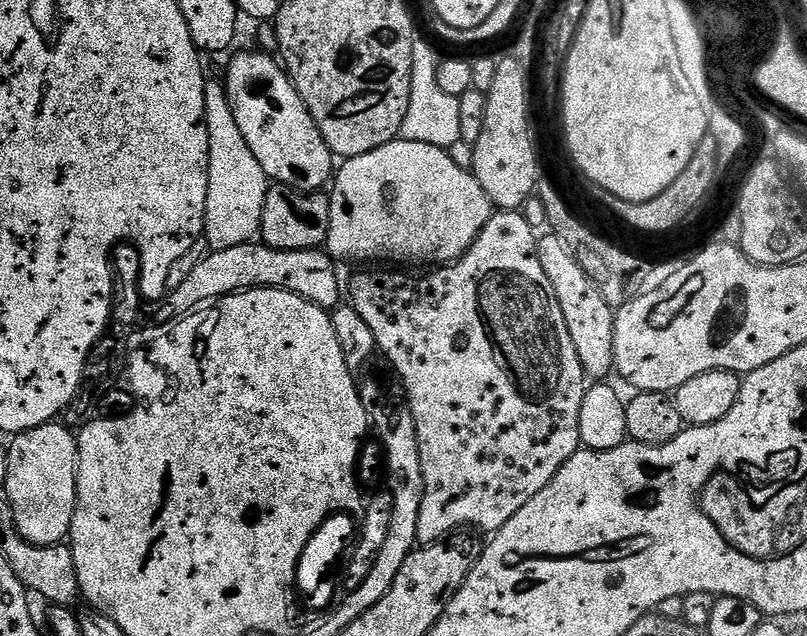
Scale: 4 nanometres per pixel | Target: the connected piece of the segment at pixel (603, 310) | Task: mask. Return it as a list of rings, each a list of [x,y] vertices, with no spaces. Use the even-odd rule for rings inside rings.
[[[553,234],[541,235],[536,242],[538,262],[542,262],[542,270],[550,286],[554,286],[554,294],[562,306],[562,318],[566,318],[566,326],[570,330],[570,338],[574,338],[574,350],[578,350],[578,362],[582,362],[585,377],[592,382],[600,382],[614,372],[614,310],[606,304],[601,292],[601,285],[588,276],[581,264],[581,257],[567,245],[562,238]]]

